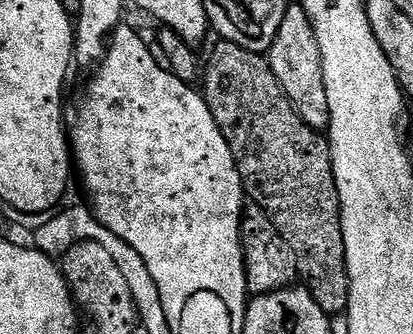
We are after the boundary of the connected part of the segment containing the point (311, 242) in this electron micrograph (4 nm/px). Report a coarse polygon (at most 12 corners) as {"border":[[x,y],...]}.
{"border":[[219,39],[201,92],[246,196],[329,315],[349,279],[331,142],[262,52]]}

